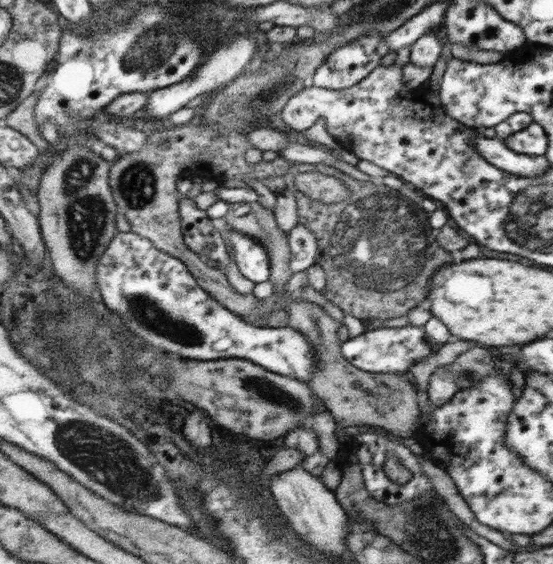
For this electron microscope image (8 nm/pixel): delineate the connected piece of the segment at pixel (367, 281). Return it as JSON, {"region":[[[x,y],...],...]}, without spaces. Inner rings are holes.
{"region":[[[324,163],[317,165],[293,164],[283,179],[286,189],[292,191],[296,197],[298,224],[308,227],[318,239],[316,263],[324,269],[326,275],[326,286],[322,294],[331,303],[342,308],[345,314],[351,314],[364,322],[368,319],[383,321],[403,317],[428,297],[433,271],[453,263],[453,257],[447,251],[443,251],[444,248],[437,243],[438,230],[430,226],[430,214],[423,211],[419,205],[419,199],[424,198],[423,194],[422,197],[419,197],[416,187],[414,190],[408,188],[405,185],[410,184],[408,181],[403,181],[400,190],[394,190],[393,187],[385,186],[380,181],[377,183],[357,181],[357,179],[353,179],[335,167],[327,166]],[[314,172],[321,172],[322,175],[329,175],[345,182],[350,191],[349,198],[339,203],[326,205],[326,203],[314,201],[305,193],[301,193],[294,186],[294,178],[301,173]]]}

